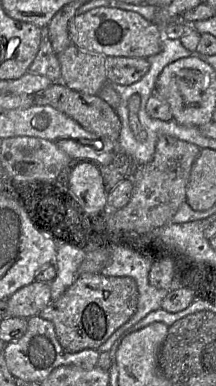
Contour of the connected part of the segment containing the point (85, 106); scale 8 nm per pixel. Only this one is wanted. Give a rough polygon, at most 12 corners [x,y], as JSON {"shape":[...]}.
{"shape":[[53,82],[34,95],[86,130],[118,140],[116,109]]}

